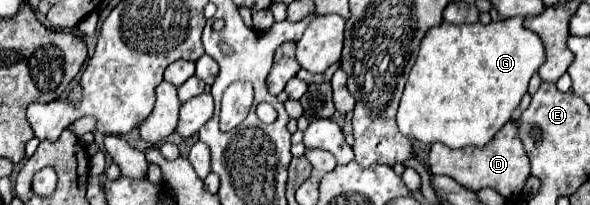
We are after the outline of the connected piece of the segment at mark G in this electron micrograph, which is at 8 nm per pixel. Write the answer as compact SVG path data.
M524 18L499 20L489 24L439 24L431 28L419 46L417 60L407 78L403 98L397 112L401 134L411 136L423 144L443 142L449 148L483 146L495 132L511 120L517 112L523 94L527 92L529 78L545 62L545 46L539 36L523 26Z

